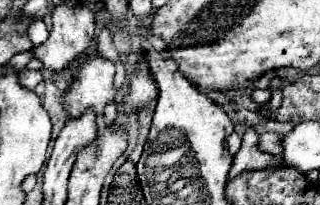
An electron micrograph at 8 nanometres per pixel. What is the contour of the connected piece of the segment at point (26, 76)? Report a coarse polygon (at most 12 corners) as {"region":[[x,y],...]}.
{"region":[[39,70],[19,72],[19,82],[33,90],[41,80],[43,74]]}

